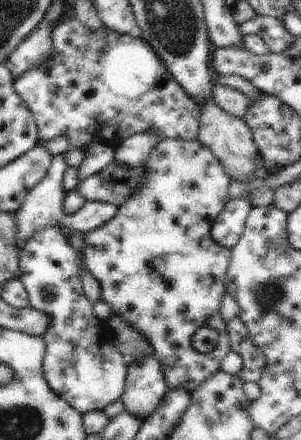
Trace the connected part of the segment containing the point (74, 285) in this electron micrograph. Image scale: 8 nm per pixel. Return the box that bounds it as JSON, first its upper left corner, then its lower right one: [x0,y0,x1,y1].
[19,226,128,414]

